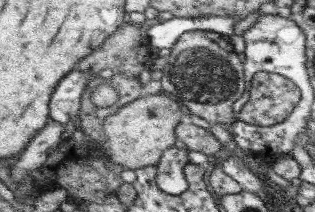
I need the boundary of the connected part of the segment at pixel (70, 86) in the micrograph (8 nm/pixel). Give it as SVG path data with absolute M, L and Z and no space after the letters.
M76 69L60 81L55 95L52 96L52 119L62 122L65 126L72 117L80 115L78 111L81 113L82 96L84 96L84 90L88 86L88 80L90 80L90 73L82 73Z

